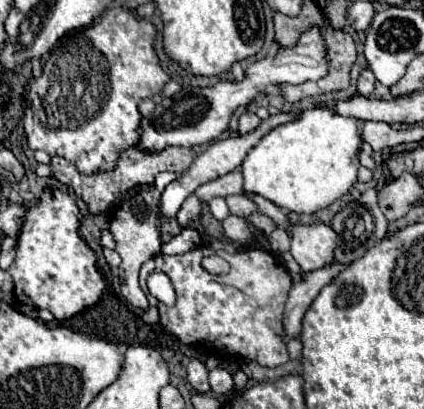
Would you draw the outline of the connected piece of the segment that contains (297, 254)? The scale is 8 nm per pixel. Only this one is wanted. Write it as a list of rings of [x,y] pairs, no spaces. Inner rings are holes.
[[[323,223],[295,225],[291,237],[291,255],[299,267],[309,273],[333,261],[335,241],[335,231]]]

